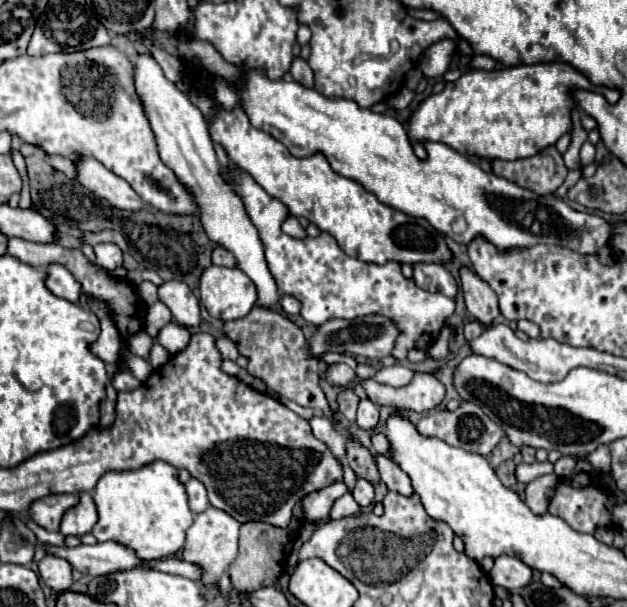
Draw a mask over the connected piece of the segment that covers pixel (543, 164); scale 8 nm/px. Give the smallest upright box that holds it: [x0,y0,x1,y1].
[491,146,567,194]

